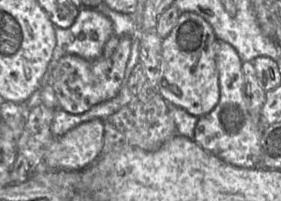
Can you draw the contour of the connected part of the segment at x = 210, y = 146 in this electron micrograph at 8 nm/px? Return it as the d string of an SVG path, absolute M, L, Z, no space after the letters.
M225 41L217 42L216 65L219 78L219 101L196 123L193 140L205 151L226 163L242 168L263 169L262 118L252 115L244 93L242 60Z

